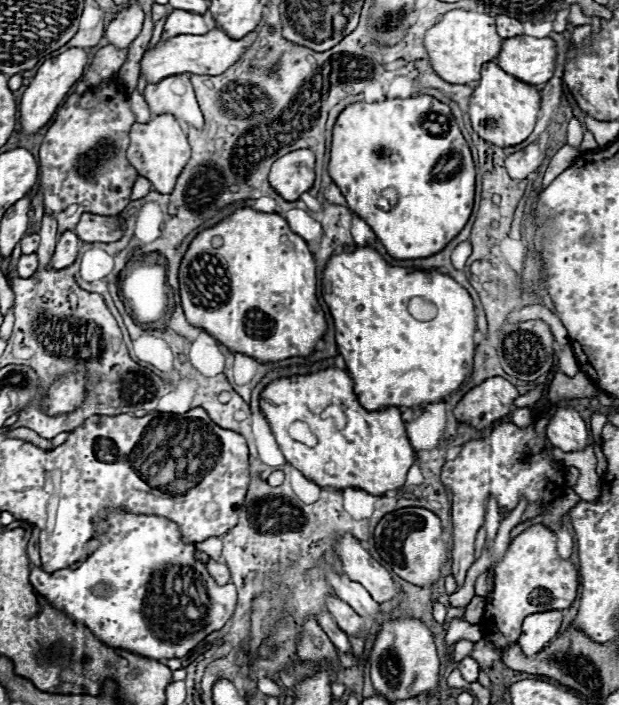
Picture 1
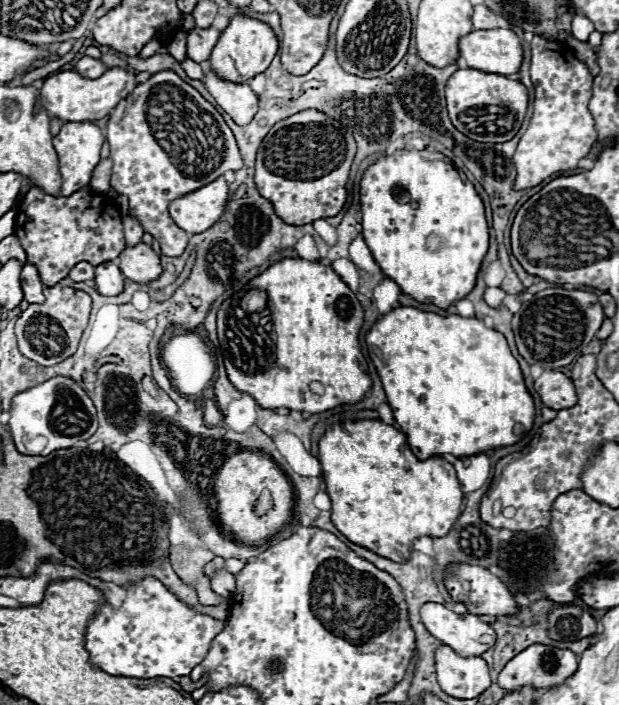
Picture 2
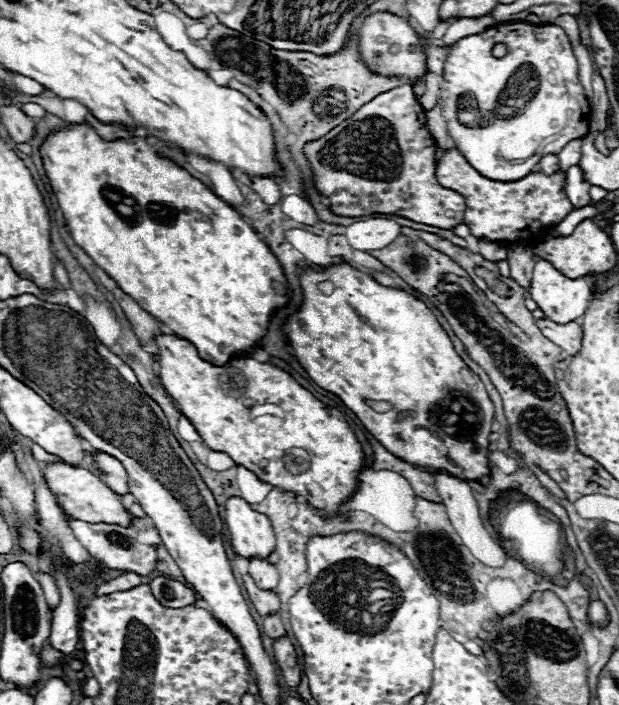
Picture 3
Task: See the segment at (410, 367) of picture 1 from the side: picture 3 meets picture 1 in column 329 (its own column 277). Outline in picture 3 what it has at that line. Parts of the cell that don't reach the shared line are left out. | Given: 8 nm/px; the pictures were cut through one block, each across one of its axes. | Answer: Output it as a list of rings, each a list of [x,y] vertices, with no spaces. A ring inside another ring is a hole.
[[[84,122],[84,124],[70,124],[66,128],[52,130],[46,136],[46,140],[40,144],[40,156],[42,156],[42,166],[46,170],[46,176],[48,176],[48,180],[52,184],[52,192],[54,192],[54,196],[58,200],[58,206],[62,208],[62,214],[64,214],[64,218],[68,222],[66,226],[68,226],[74,242],[84,252],[88,252],[88,256],[112,280],[116,280],[116,284],[128,296],[132,296],[140,304],[140,308],[144,308],[146,312],[156,316],[160,322],[164,322],[172,332],[176,332],[176,336],[186,338],[188,342],[192,342],[196,346],[200,358],[210,362],[210,364],[214,364],[214,366],[224,366],[230,358],[246,354],[246,350],[252,348],[252,346],[260,346],[260,338],[266,332],[266,326],[268,326],[268,320],[270,320],[272,312],[288,302],[288,286],[286,286],[286,278],[282,274],[282,266],[278,264],[276,256],[270,252],[266,242],[260,240],[260,236],[254,232],[254,228],[232,206],[228,206],[228,202],[218,198],[200,180],[192,178],[184,168],[180,168],[172,160],[164,158],[162,154],[158,154],[154,150],[154,146],[146,142],[146,138],[104,140],[104,138],[100,138],[96,134],[96,130],[88,122]]]

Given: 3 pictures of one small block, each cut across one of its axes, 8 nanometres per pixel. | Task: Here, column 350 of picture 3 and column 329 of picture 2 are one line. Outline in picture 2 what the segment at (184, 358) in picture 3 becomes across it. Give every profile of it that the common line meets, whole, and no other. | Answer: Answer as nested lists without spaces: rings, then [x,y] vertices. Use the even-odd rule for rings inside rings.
[[[358,420],[358,422],[342,422],[334,424],[318,444],[318,460],[324,468],[326,492],[332,500],[332,522],[334,526],[358,546],[364,546],[384,558],[392,558],[394,562],[404,562],[410,558],[414,540],[422,536],[442,538],[452,530],[456,518],[462,512],[464,492],[460,490],[460,482],[456,478],[456,470],[450,462],[436,456],[430,460],[418,460],[406,436],[380,420]]]

